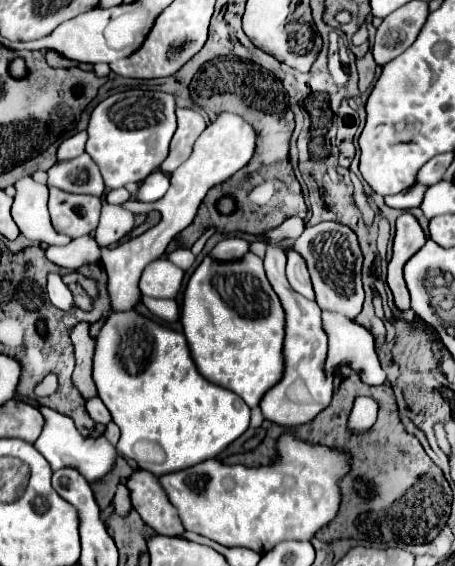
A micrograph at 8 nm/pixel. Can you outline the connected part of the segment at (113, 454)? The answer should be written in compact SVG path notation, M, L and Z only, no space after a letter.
M39 407L39 409L45 417L45 425L43 425L39 439L35 441L35 449L49 461L53 471L71 467L71 469L77 469L89 483L97 483L113 469L115 459L117 459L117 449L103 435L97 439L83 437L77 431L77 427L70 417L59 413L59 411L53 411L49 407Z

